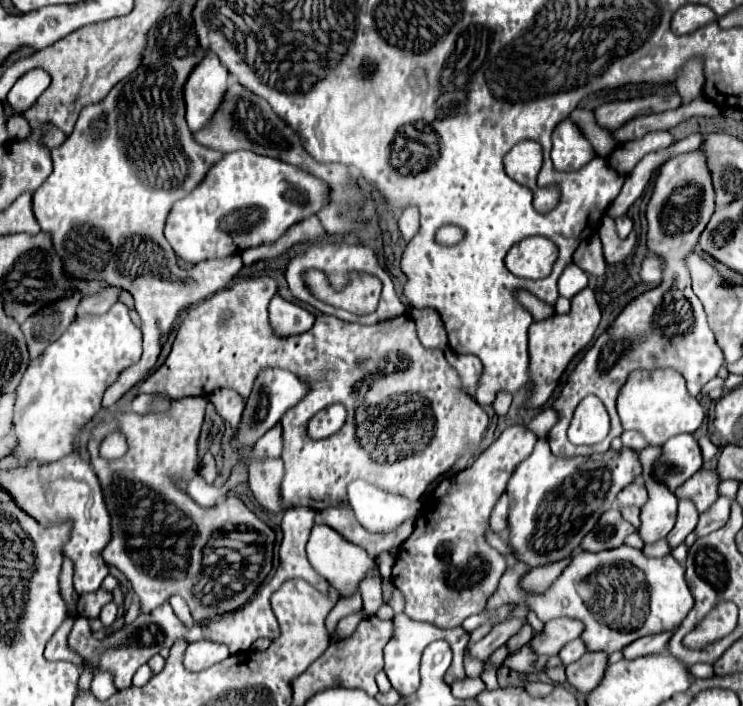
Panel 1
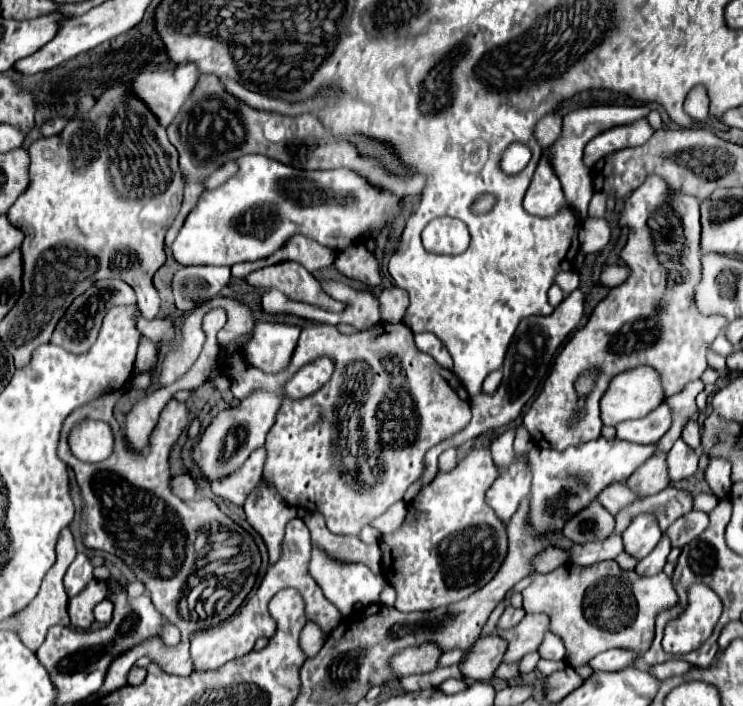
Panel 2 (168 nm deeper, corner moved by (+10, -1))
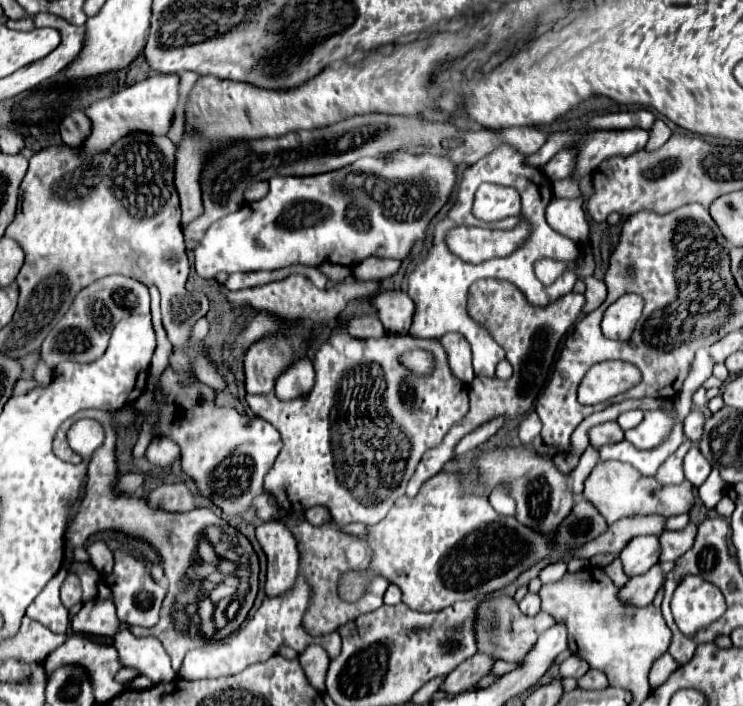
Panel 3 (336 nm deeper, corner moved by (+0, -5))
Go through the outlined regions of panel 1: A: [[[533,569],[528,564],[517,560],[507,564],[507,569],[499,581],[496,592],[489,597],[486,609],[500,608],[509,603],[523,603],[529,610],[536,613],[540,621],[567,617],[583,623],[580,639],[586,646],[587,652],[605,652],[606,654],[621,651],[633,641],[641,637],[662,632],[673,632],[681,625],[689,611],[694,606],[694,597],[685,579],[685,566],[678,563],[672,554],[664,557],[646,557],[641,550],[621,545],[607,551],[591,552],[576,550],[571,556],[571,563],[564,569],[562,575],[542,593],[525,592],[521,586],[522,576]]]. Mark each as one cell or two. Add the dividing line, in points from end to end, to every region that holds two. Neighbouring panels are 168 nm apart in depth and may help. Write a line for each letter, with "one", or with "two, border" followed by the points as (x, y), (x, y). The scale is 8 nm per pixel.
A: one

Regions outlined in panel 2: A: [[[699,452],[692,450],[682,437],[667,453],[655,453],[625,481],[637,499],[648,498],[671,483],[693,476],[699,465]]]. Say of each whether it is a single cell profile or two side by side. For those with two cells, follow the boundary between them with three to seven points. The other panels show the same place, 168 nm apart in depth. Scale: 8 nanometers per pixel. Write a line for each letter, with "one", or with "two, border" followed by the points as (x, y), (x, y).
A: two, border (667, 453), (665, 455), (666, 473), (670, 483)

